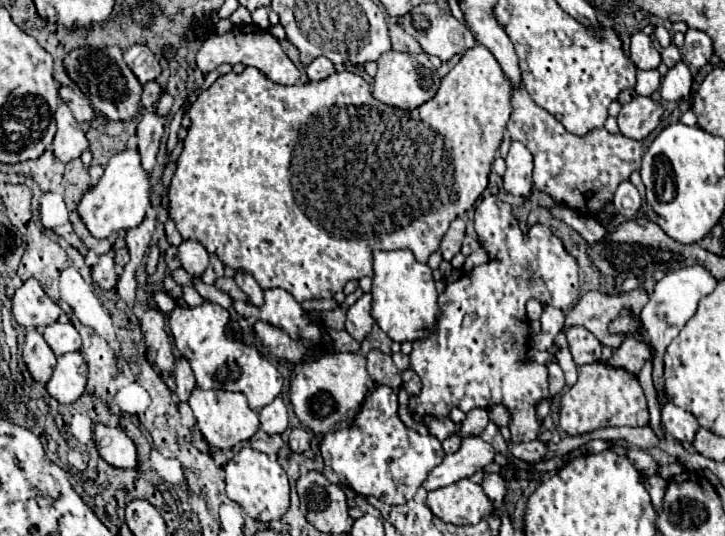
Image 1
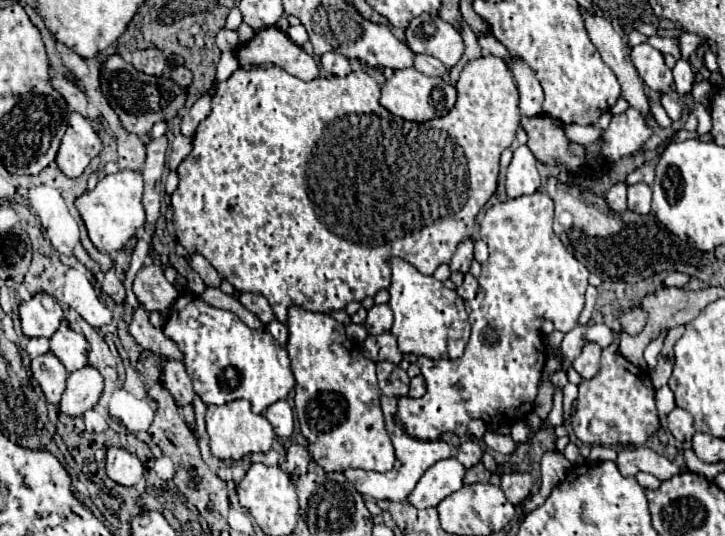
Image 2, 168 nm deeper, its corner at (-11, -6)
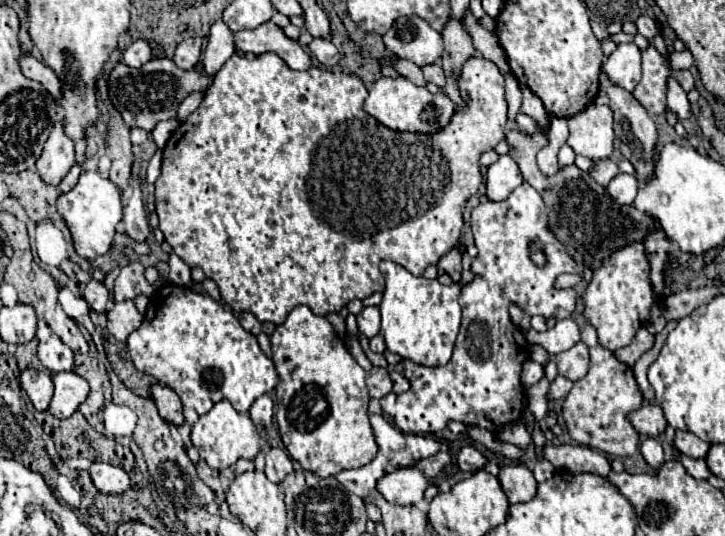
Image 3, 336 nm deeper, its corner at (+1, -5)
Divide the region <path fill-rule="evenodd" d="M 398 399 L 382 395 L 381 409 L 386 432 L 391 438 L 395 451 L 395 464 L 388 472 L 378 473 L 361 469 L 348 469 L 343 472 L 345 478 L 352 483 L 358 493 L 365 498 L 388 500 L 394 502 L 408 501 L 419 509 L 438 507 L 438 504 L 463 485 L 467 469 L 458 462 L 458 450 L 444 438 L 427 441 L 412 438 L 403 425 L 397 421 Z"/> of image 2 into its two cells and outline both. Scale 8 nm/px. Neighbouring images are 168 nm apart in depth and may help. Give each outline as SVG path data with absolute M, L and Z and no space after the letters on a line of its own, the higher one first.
M382 395L381 397L381 409L383 412L383 418L385 422L386 432L391 438L392 445L395 451L395 464L388 472L378 473L374 471L367 471L361 469L348 469L343 472L345 478L352 483L358 493L365 498L371 498L377 500L388 500L394 502L407 501L408 495L412 493L412 490L416 487L420 477L430 466L439 462L439 460L445 460L447 458L453 458L457 456L458 450L455 446L452 446L450 442L445 441L444 438L427 441L419 440L418 438L412 438L408 435L403 425L397 421L398 399L396 397L389 397Z
M456 457L439 460L420 477L407 501L419 509L438 507L438 504L463 485L467 469Z

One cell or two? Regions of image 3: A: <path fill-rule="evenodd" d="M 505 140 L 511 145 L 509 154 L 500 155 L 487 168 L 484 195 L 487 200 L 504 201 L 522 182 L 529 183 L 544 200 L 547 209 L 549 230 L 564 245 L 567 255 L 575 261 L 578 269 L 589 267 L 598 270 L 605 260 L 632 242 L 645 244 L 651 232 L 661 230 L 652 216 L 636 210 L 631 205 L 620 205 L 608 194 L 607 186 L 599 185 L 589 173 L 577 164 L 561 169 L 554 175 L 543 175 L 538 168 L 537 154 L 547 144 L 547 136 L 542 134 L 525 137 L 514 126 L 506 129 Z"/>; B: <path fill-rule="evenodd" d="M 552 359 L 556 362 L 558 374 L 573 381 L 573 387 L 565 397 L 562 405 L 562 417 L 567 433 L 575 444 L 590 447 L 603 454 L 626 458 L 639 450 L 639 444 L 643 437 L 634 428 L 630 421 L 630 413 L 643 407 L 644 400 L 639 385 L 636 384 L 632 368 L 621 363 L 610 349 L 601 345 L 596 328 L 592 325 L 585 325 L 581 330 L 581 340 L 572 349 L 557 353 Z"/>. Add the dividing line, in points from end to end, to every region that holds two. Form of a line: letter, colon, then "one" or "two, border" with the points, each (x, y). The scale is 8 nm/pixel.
A: two, border (509, 154), (517, 164), (524, 181)
B: two, border (581, 339), (588, 347), (588, 367), (587, 372), (573, 382)

